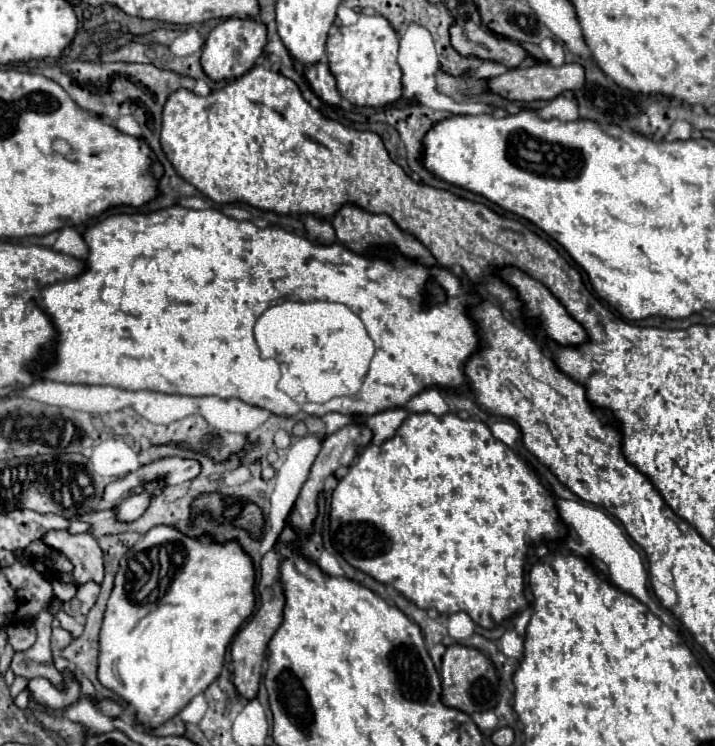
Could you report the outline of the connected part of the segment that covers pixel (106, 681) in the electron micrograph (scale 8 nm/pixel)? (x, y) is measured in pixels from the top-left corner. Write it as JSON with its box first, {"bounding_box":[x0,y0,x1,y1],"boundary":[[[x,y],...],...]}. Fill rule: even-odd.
{"bounding_box":[99,526,256,730],"boundary":[[[171,526],[151,528],[121,558],[99,634],[99,682],[135,708],[135,722],[141,728],[155,730],[171,720],[219,676],[229,642],[256,607],[253,584],[253,562],[237,542],[215,544],[209,536],[187,538]]]}

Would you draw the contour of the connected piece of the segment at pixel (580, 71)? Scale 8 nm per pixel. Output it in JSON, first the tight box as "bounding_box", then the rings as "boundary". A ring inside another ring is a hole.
{"bounding_box":[489,62,585,102],"boundary":[[[577,62],[563,64],[559,68],[555,68],[551,64],[539,64],[533,68],[507,70],[505,74],[491,78],[489,88],[491,88],[491,92],[501,94],[503,98],[513,100],[513,102],[533,102],[533,100],[553,100],[565,90],[579,90],[579,86],[583,86],[583,82],[585,82],[585,68]]]}

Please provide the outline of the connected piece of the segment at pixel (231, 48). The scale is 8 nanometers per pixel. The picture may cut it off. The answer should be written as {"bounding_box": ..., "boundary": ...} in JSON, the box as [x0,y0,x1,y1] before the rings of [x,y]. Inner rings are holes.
{"bounding_box":[201,18,267,80],"boundary":[[[227,18],[221,20],[207,36],[201,66],[211,80],[229,80],[245,74],[255,60],[261,56],[263,46],[267,44],[267,26],[255,18]]]}

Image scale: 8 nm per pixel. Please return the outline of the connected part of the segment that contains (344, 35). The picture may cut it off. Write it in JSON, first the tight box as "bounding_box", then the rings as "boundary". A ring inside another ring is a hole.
{"bounding_box":[327,16,401,106],"boundary":[[[359,16],[359,22],[353,26],[333,28],[327,38],[327,62],[329,70],[337,80],[337,90],[355,106],[387,106],[401,98],[401,70],[397,64],[397,32],[391,24],[375,16]]]}

